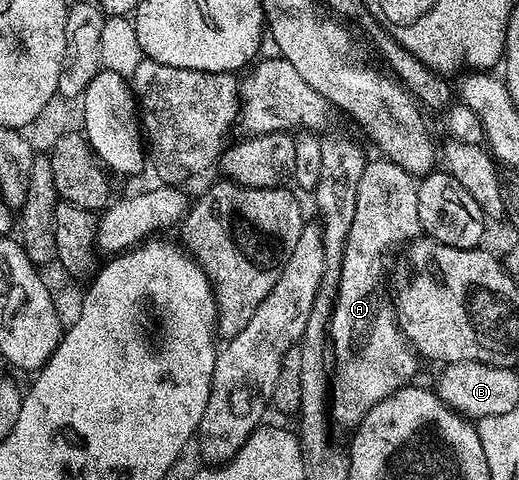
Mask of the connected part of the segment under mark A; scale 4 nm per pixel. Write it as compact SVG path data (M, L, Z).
M385 159L367 160L356 193L356 216L342 252L338 294L334 297L328 330L332 350L330 413L333 422L347 431L357 427L376 403L388 399L398 389L407 388L418 373L420 358L398 326L398 310L388 288L388 274L392 269L390 252L401 250L421 233L415 174Z

